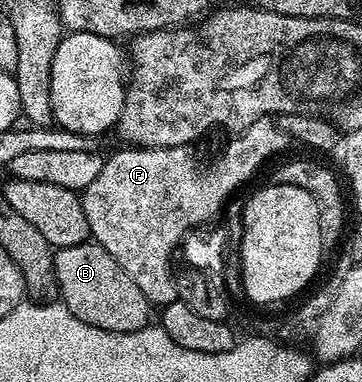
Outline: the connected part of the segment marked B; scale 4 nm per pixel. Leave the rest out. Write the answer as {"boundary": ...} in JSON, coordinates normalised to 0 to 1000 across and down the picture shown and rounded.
{"boundary":[[[243,631],[152,657],[152,733],[163,749],[160,780],[224,840],[282,866],[356,872],[409,853],[423,817],[401,767],[367,746],[367,725],[323,694],[323,683],[287,647]]]}

